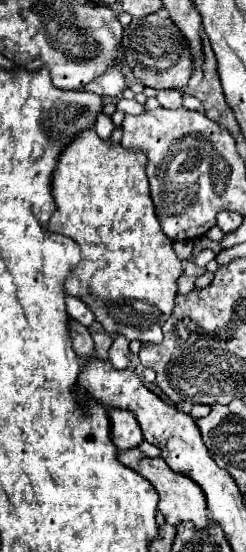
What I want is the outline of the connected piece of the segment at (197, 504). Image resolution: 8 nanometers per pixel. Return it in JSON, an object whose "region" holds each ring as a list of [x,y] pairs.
{"region":[[[130,448],[128,452],[118,452],[118,460],[122,464],[128,464],[132,470],[140,472],[146,480],[150,480],[154,484],[154,488],[160,494],[160,512],[164,514],[168,524],[178,524],[182,520],[190,520],[196,528],[206,528],[208,526],[208,508],[206,508],[206,500],[204,500],[204,492],[202,488],[184,474],[176,474],[168,468],[168,464],[164,462],[164,458],[148,458],[144,456],[138,448]]]}

